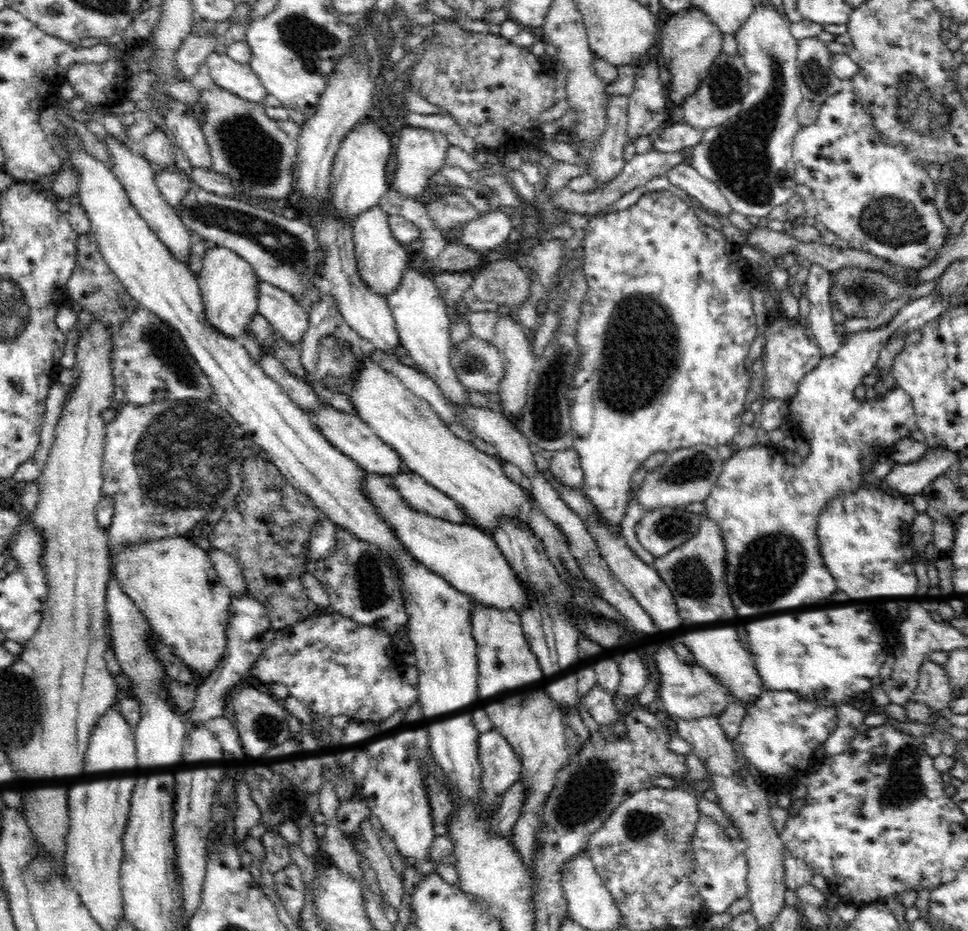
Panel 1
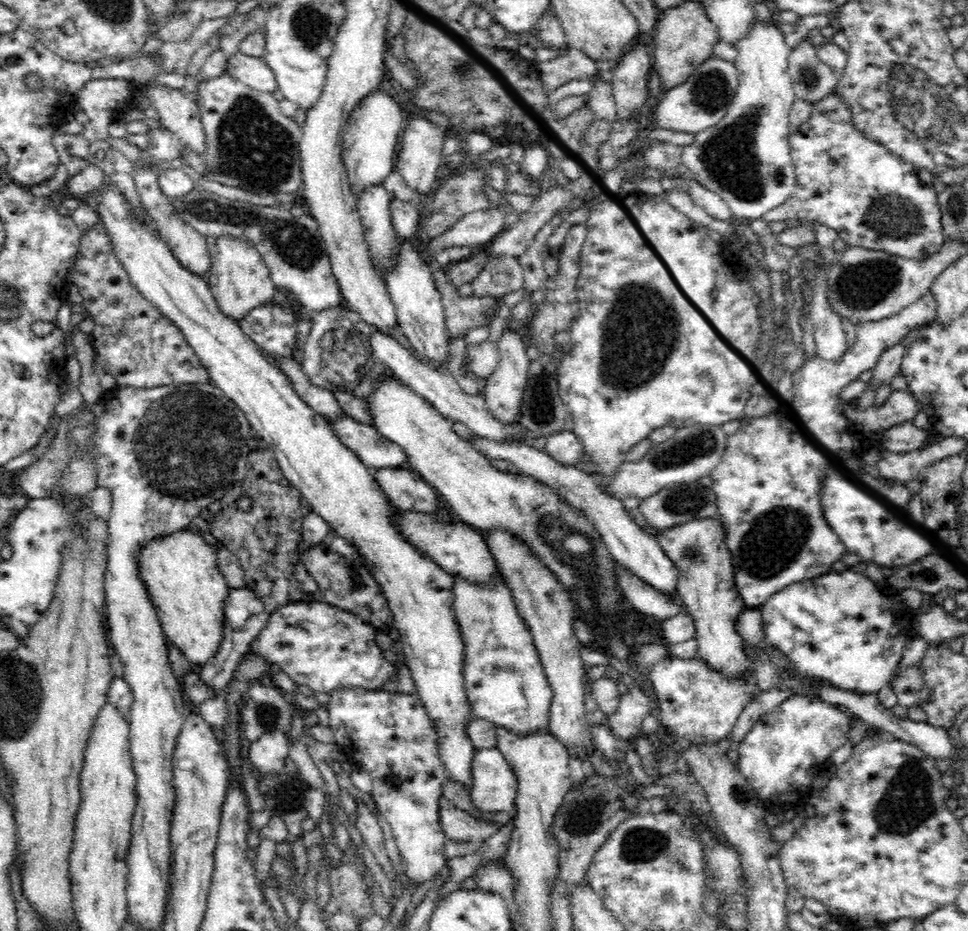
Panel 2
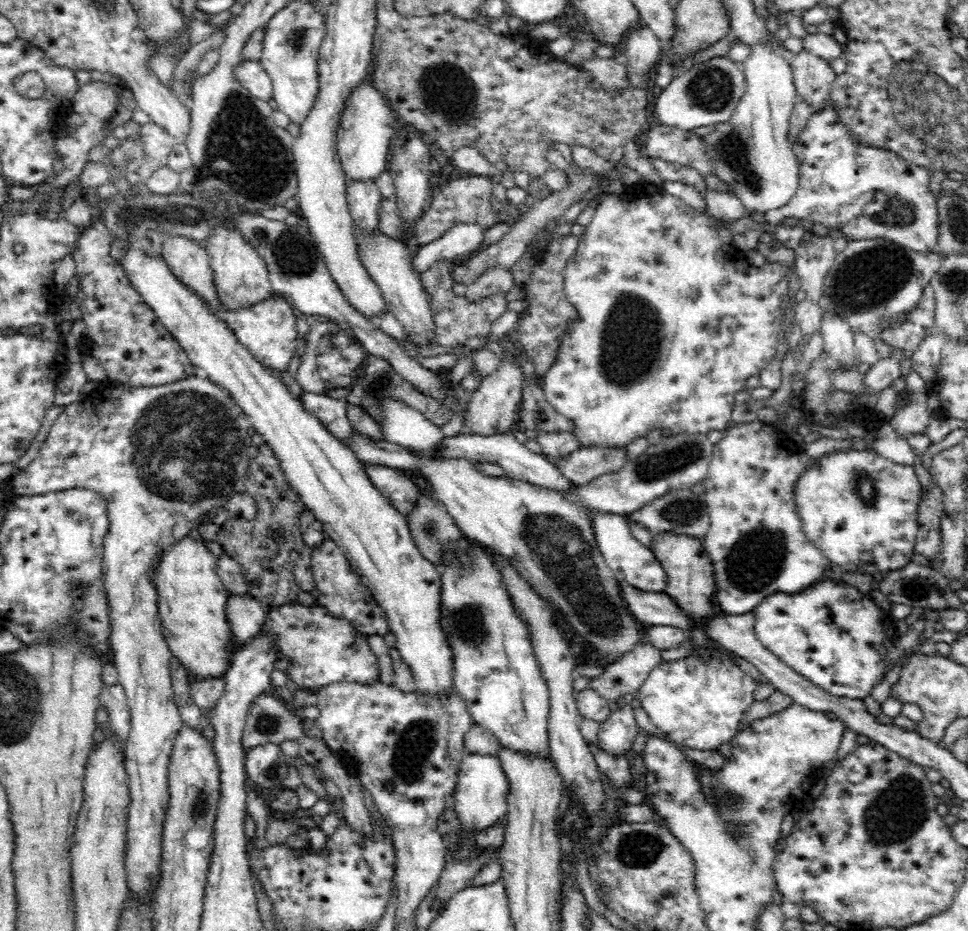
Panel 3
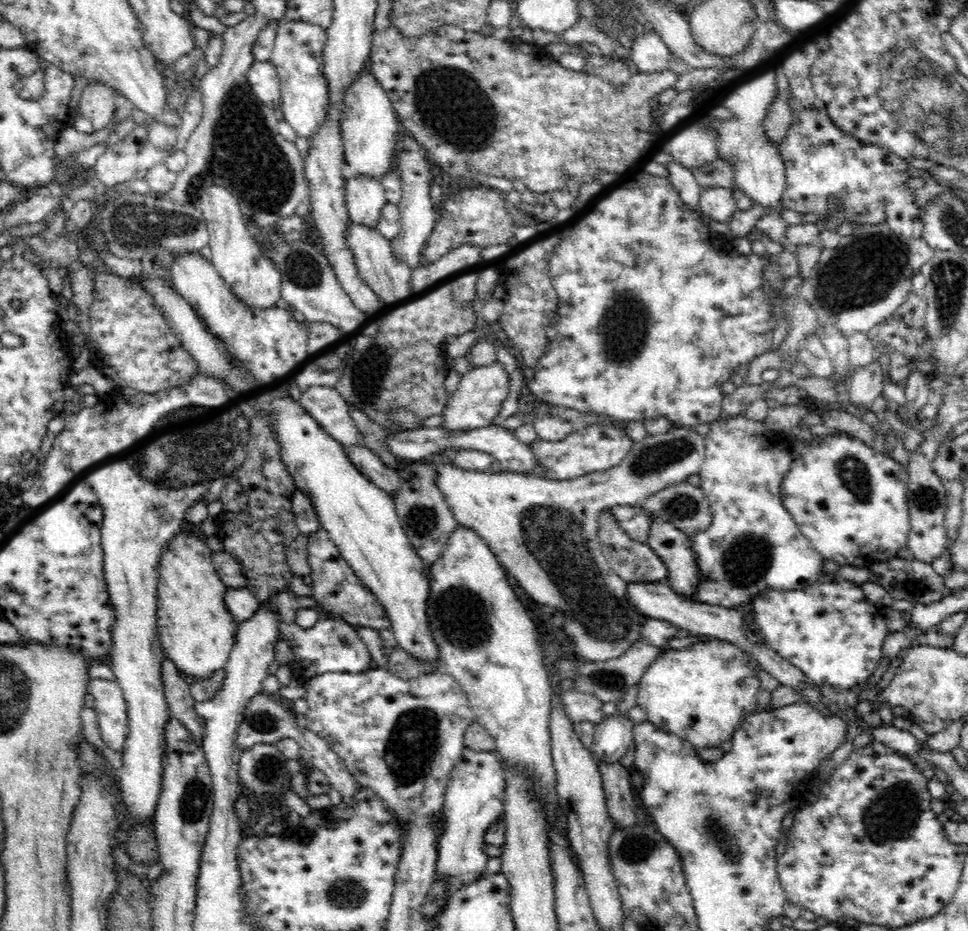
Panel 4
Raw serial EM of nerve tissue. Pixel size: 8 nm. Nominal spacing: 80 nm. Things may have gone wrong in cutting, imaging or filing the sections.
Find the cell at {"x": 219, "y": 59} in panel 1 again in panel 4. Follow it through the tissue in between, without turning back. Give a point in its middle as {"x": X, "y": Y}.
{"x": 264, "y": 76}

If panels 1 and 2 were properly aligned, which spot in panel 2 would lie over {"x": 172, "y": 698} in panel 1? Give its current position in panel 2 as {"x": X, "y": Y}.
{"x": 170, "y": 680}

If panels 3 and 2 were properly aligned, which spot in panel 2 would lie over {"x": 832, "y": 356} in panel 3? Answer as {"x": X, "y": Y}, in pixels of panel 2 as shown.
{"x": 823, "y": 365}

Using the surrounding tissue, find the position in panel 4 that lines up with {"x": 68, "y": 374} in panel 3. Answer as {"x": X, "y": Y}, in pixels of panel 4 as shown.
{"x": 76, "y": 386}

